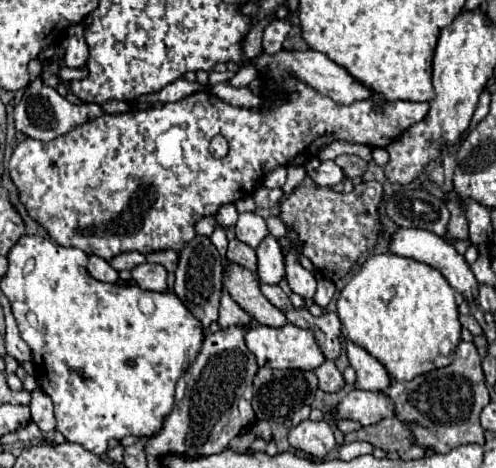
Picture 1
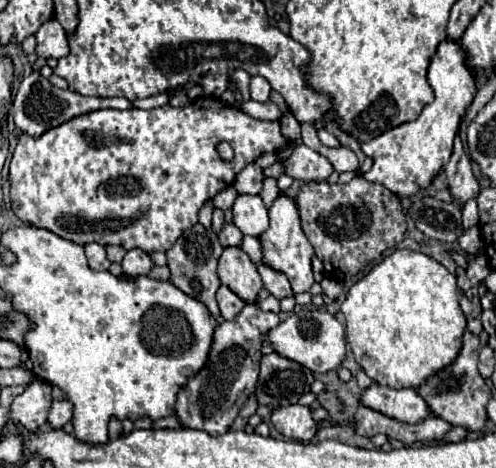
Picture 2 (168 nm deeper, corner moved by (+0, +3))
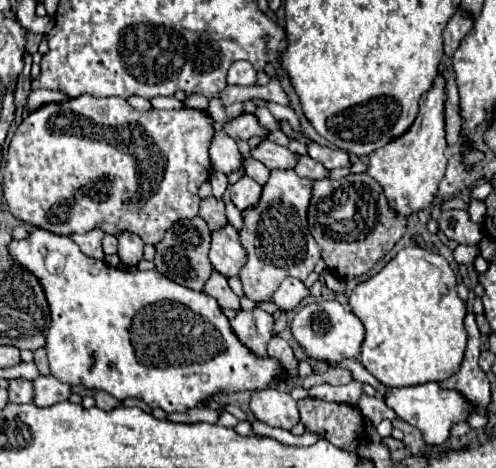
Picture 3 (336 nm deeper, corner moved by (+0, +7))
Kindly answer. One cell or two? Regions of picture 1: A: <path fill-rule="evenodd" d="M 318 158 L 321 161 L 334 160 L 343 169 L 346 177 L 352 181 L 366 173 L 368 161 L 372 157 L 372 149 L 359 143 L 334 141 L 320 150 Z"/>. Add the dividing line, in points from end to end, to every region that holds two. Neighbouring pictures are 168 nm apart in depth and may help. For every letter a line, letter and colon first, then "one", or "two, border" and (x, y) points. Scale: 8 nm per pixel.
A: two, border (332, 159), (335, 156), (347, 153), (360, 156), (367, 162)

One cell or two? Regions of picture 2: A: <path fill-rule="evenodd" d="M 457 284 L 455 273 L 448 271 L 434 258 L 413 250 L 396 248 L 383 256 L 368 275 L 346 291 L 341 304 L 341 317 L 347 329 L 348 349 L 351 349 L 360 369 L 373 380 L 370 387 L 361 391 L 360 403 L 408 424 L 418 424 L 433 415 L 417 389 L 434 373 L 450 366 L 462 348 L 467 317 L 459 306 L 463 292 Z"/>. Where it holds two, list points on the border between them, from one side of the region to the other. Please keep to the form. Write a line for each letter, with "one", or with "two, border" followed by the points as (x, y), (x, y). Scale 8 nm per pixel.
A: two, border (373, 382), (376, 381), (388, 387), (414, 387), (416, 389)

